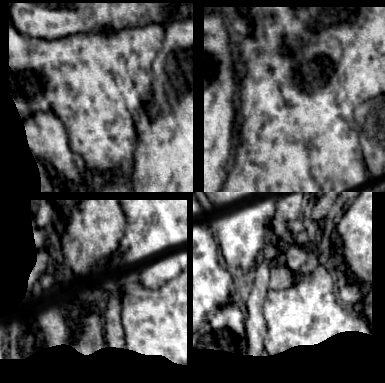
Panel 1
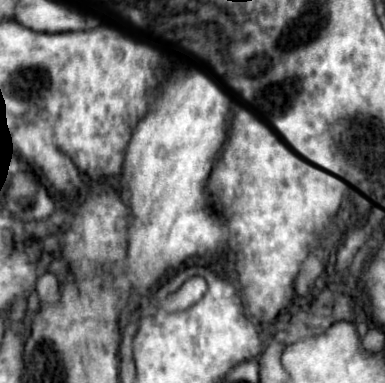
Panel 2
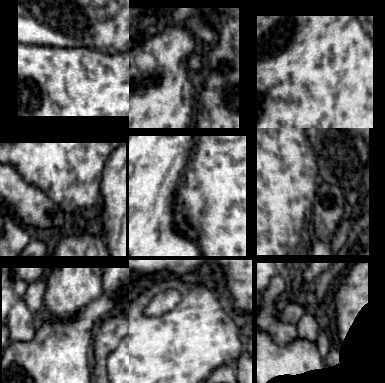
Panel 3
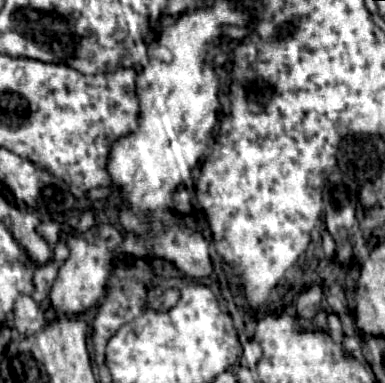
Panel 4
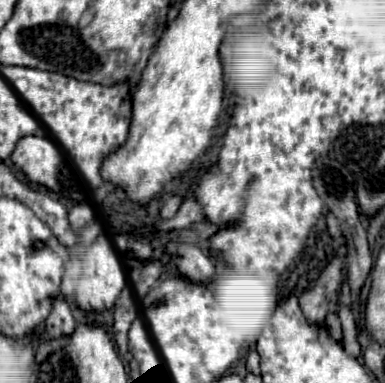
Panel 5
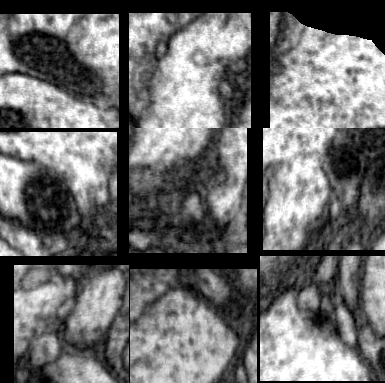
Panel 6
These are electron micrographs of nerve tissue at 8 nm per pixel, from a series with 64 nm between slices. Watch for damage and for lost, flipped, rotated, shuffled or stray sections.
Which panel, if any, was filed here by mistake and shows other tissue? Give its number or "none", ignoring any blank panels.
none

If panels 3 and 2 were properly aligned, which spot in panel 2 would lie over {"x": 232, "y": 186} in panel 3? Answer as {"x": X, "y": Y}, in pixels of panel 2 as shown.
{"x": 267, "y": 167}

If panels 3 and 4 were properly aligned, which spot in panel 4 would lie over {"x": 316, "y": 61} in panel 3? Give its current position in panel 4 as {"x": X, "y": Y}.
{"x": 329, "y": 51}

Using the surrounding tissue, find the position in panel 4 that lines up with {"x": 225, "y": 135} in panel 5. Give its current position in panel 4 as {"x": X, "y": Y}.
{"x": 226, "y": 139}

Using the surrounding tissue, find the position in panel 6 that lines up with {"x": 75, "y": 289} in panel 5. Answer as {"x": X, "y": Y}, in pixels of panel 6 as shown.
{"x": 66, "y": 312}

